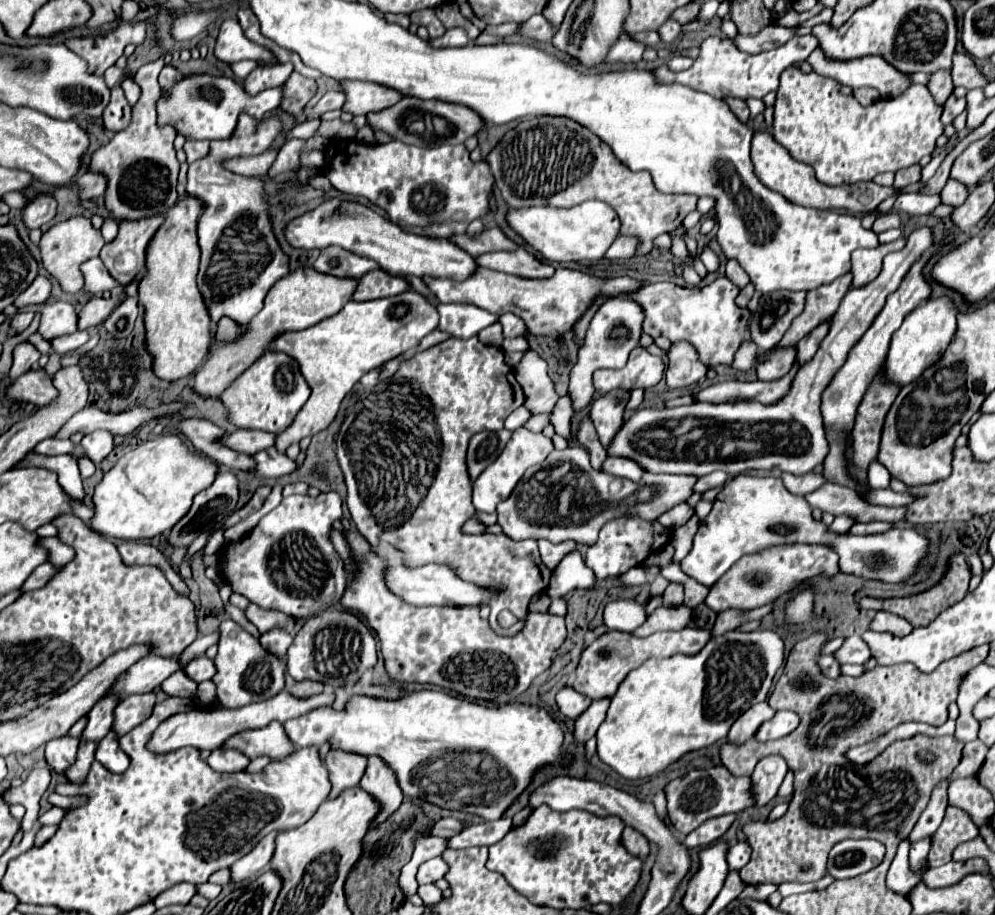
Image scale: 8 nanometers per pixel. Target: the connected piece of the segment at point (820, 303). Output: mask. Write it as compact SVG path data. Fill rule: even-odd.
M848 272L842 278L834 280L832 284L810 290L804 312L798 316L798 320L792 322L790 330L778 342L774 352L782 350L782 348L794 348L798 344L798 340L802 340L802 336L810 334L818 324L830 320L834 316L834 312L838 310L838 304L842 302L844 294L850 290L850 286L852 286L852 276Z

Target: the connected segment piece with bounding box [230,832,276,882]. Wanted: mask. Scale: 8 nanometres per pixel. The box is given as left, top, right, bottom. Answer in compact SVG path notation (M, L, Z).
M276 832L264 836L250 854L246 854L238 862L234 862L234 866L230 866L230 880L242 882L242 880L266 870L270 864L270 858L274 854L274 838L276 838Z

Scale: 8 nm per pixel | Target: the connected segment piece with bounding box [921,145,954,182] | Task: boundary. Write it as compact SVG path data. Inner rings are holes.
M954 145L949 146L945 151L941 152L939 155L934 156L929 164L927 164L925 167L921 170L921 182L928 181L931 177L934 176L936 173L936 170L938 170L940 164L942 163L942 160L945 158L946 154L950 152L954 148Z

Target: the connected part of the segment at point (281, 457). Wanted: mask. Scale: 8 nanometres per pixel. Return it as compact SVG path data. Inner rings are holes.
M266 448L252 456L254 456L254 472L250 474L256 478L280 478L296 470L294 460L290 460L286 454L280 454L276 448Z

